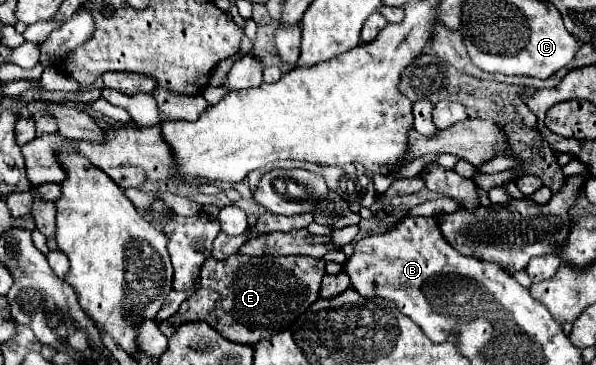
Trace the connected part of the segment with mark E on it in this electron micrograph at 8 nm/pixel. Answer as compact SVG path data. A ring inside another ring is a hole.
M238 254L222 262L208 258L200 272L200 288L182 302L172 318L160 322L162 334L170 338L182 322L204 320L226 340L240 344L254 346L262 338L272 336L310 308L320 296L320 282L326 274L326 262L322 258L300 256L300 262L294 262L296 258L290 256L286 260L288 262L238 262Z

